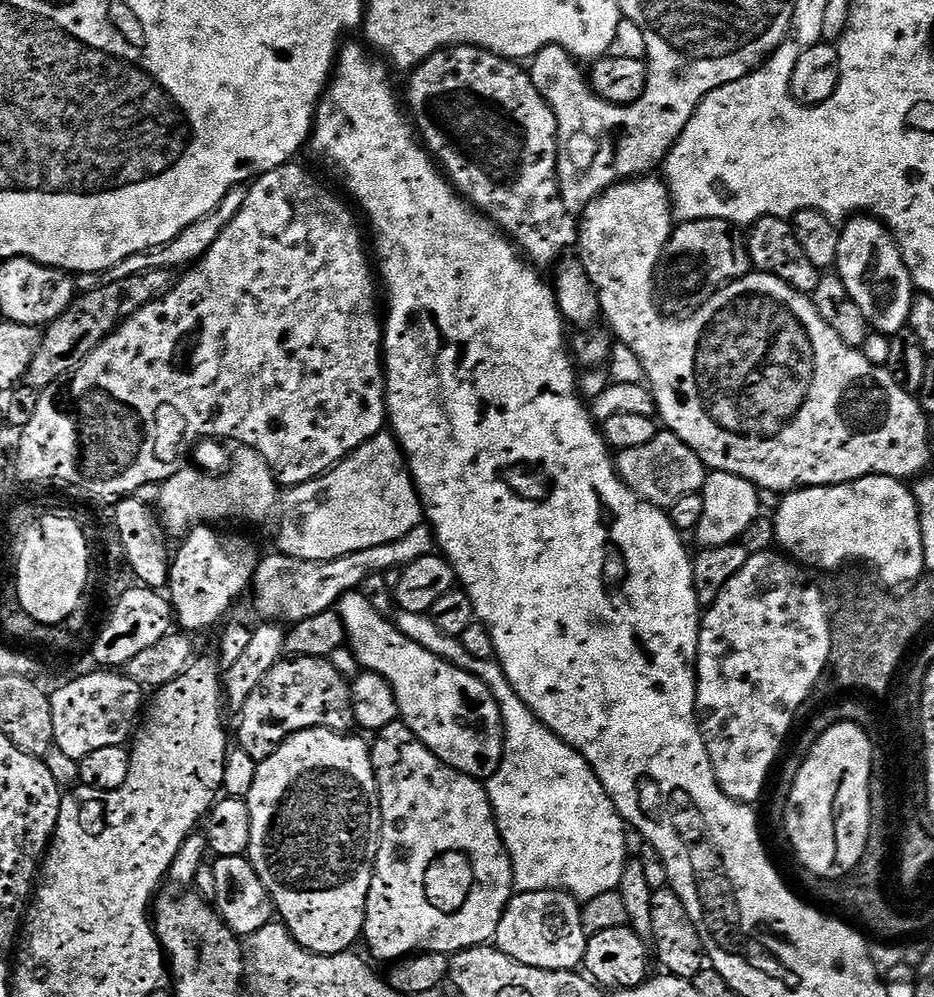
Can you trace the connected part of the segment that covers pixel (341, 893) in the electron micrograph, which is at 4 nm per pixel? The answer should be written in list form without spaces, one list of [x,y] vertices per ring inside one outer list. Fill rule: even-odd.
[[[326,728],[302,729],[301,732],[292,733],[279,741],[269,751],[265,760],[257,763],[254,786],[250,786],[250,794],[246,797],[250,810],[250,846],[246,853],[247,858],[254,866],[258,878],[262,878],[262,886],[266,886],[266,890],[270,894],[275,915],[288,927],[290,934],[298,943],[304,940],[301,944],[303,948],[312,944],[312,928],[328,928],[328,936],[316,936],[316,940],[344,940],[344,944],[349,948],[352,946],[348,942],[348,936],[332,936],[332,932],[336,932],[336,928],[364,928],[365,906],[368,901],[370,884],[373,881],[378,846],[381,842],[381,800],[376,771],[372,765],[372,749],[369,741],[359,740],[354,735],[333,732]],[[292,912],[304,912],[304,916],[316,916],[316,920],[312,920],[312,928],[304,928],[304,932],[300,932],[299,928],[302,926],[300,916],[292,916]]]

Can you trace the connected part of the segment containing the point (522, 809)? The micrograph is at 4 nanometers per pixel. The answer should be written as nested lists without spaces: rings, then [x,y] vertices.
[[[400,612],[397,617],[394,623],[402,634],[406,634],[406,638],[418,642],[418,646],[430,650],[430,654],[442,658],[458,670],[478,677],[490,690],[490,694],[494,694],[494,702],[498,702],[500,717],[504,723],[504,757],[496,773],[486,782],[486,787],[500,837],[504,839],[508,856],[512,860],[512,883],[515,891],[569,892],[581,902],[598,898],[598,894],[617,891],[622,882],[622,870],[630,859],[629,833],[620,811],[608,797],[608,791],[596,777],[595,770],[565,740],[559,740],[530,711],[526,702],[522,702],[522,698],[518,698],[518,694],[510,686],[510,678],[506,678],[499,662],[472,657],[459,638],[442,634],[442,630],[434,626],[431,615]]]

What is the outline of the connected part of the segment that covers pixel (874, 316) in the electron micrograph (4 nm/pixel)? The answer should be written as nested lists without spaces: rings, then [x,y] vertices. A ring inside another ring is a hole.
[[[857,214],[851,217],[839,229],[839,234],[834,268],[842,278],[846,290],[850,290],[850,298],[858,302],[862,314],[866,314],[869,325],[877,333],[891,338],[897,332],[905,331],[910,318],[914,285],[896,237],[889,232],[885,224],[881,224],[871,214]]]

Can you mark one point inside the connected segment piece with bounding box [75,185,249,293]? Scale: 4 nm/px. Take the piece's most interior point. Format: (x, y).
(195, 241)

